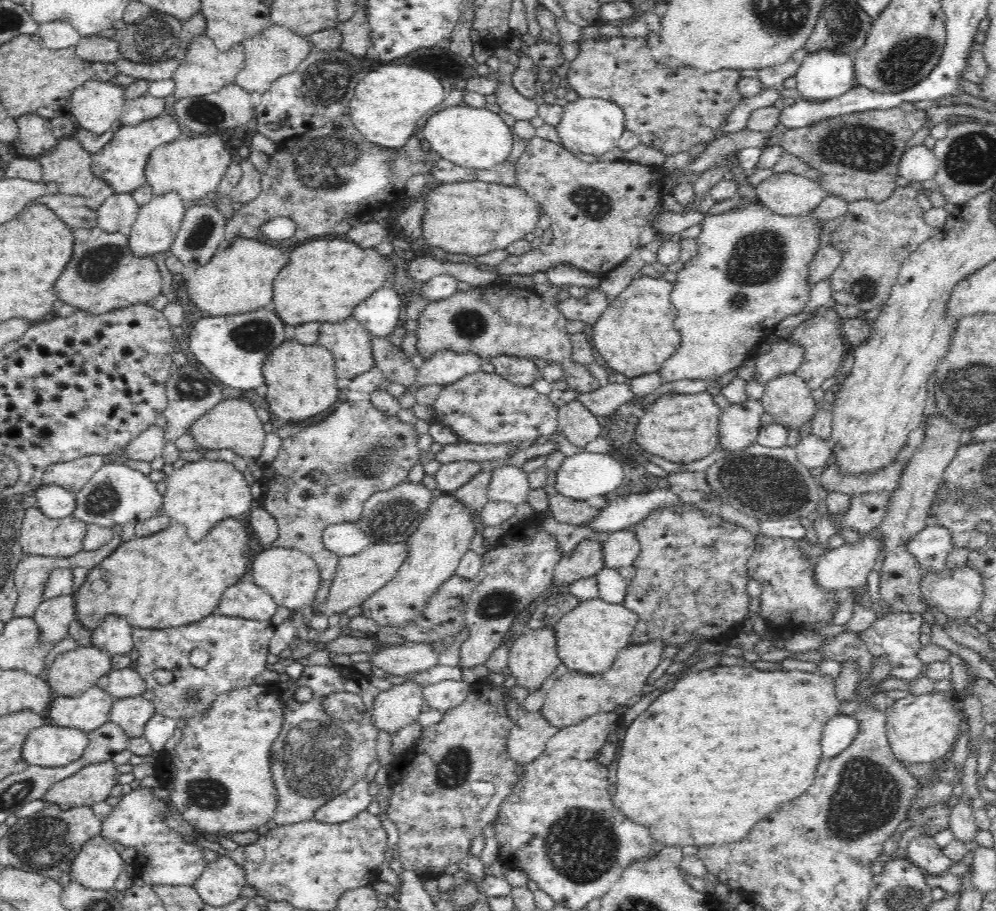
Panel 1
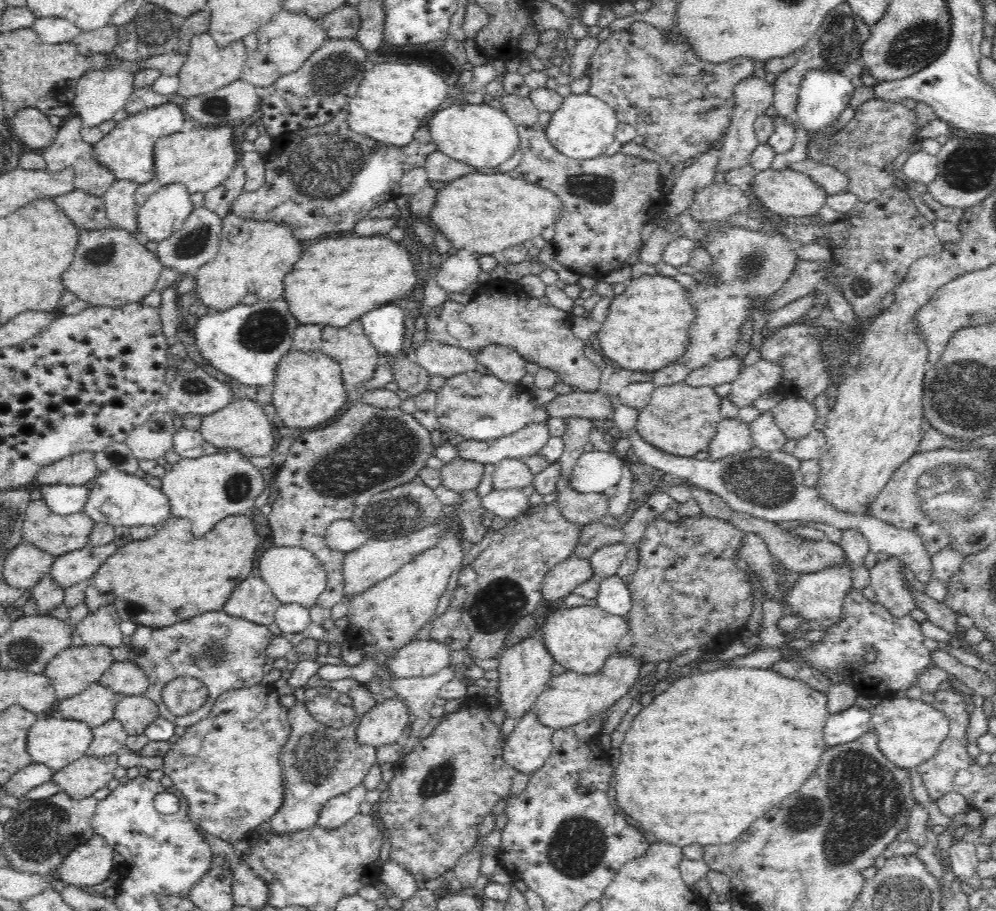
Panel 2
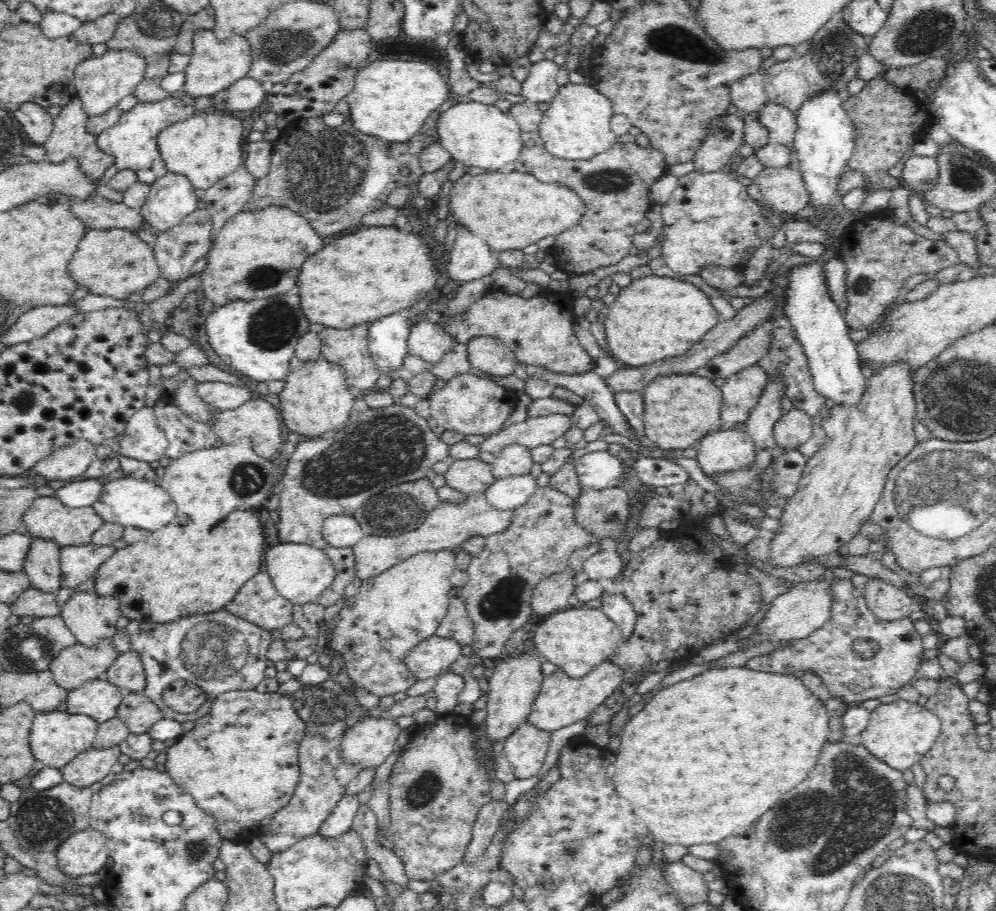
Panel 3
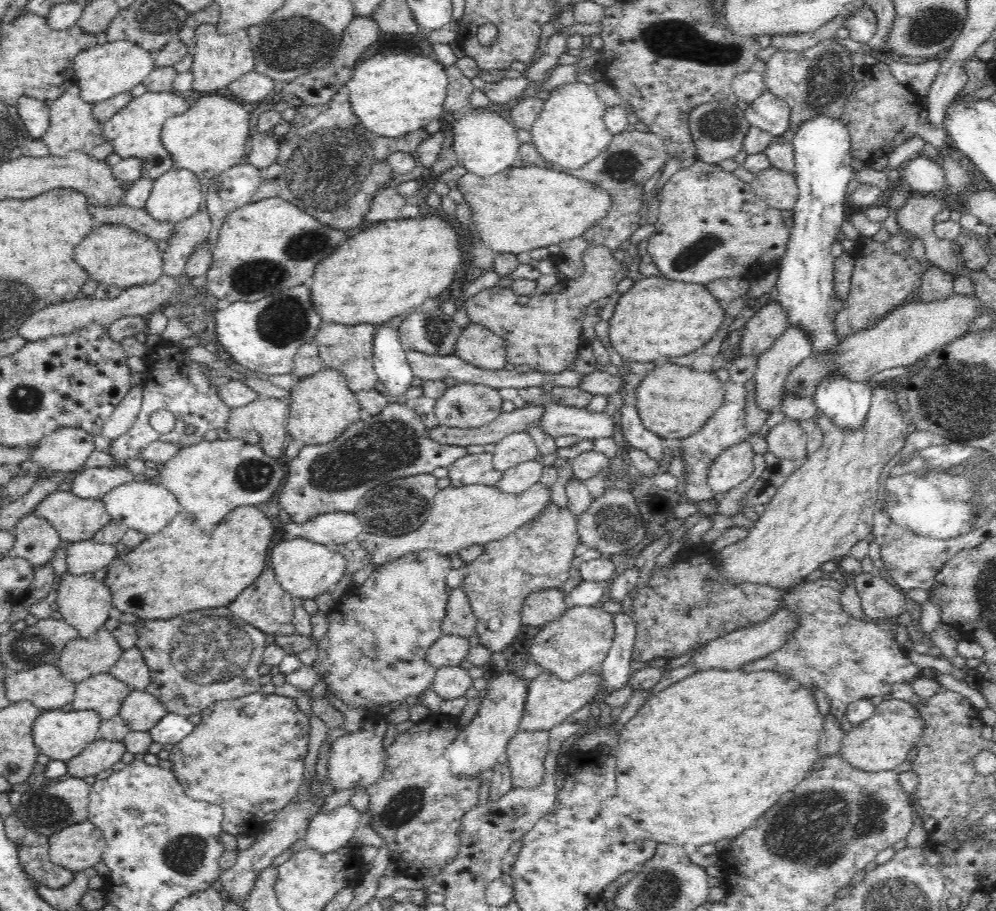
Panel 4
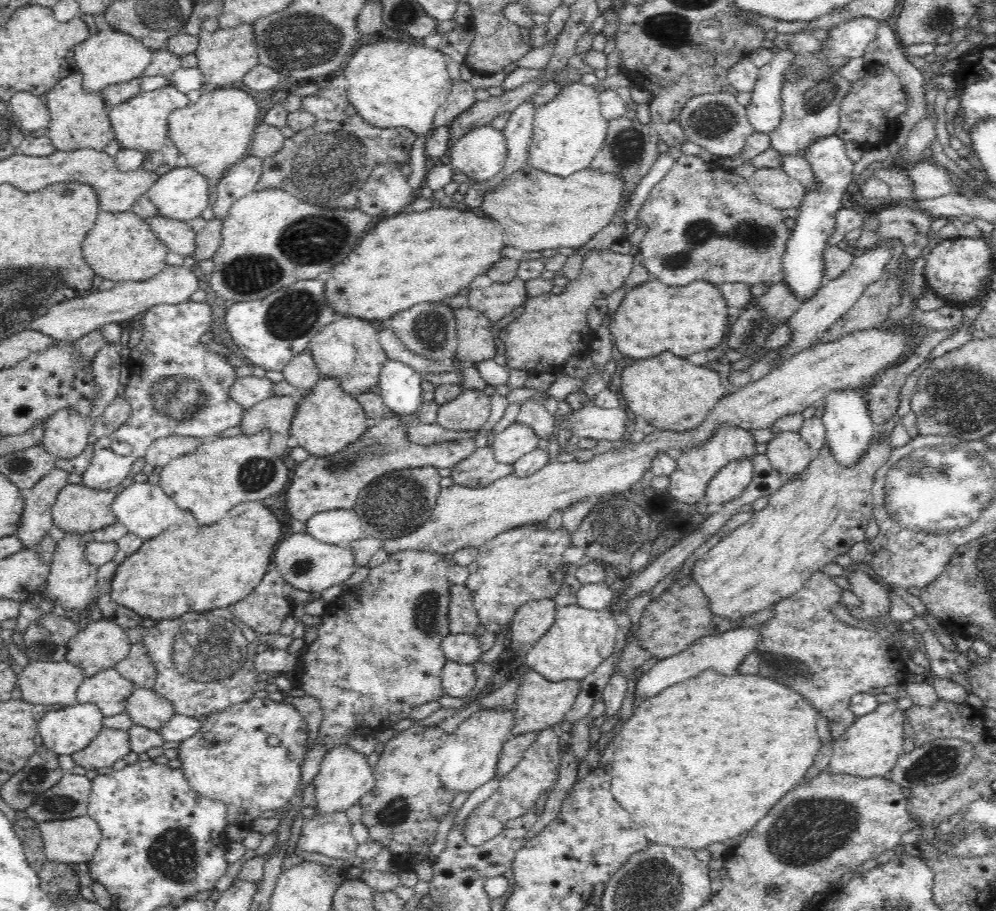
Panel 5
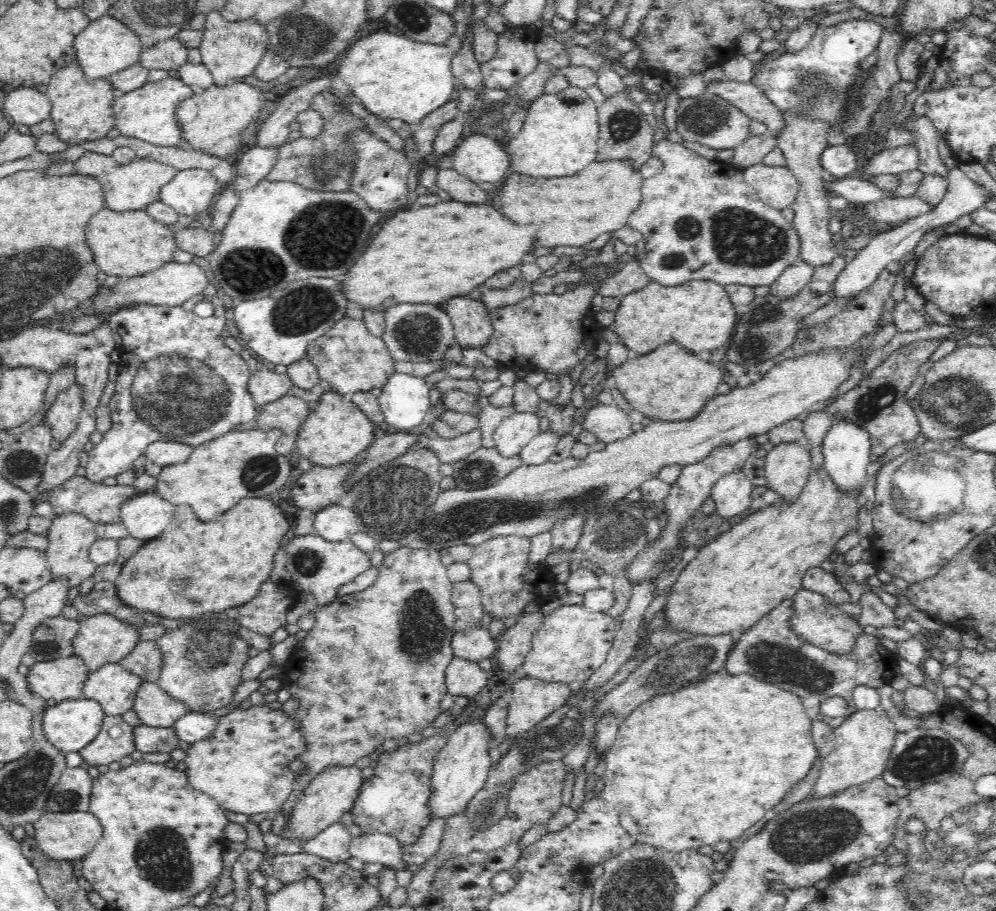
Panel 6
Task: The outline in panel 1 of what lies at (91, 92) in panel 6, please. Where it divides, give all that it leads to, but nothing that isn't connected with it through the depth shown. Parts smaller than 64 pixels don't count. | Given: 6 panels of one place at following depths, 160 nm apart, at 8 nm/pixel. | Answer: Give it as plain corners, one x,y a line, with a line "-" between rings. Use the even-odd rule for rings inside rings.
73,134
68,137
60,139
57,146
48,151
44,155
38,156
40,158
41,166
43,167
42,182
55,182
59,184
59,193
68,194
69,196
83,196
86,199
86,206
92,210
97,210
102,206
114,190
102,181
100,177
93,174
91,167
91,154
78,144
78,140
73,138

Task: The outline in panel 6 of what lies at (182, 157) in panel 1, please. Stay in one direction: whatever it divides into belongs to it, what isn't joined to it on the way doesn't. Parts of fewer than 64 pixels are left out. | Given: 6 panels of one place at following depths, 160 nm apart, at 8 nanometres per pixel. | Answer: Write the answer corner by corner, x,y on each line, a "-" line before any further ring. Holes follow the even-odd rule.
235,81
226,86
214,83
202,94
193,94
178,105
176,118
182,129
182,138
186,139
194,150
215,158
234,160
235,150
240,144
240,135
248,124
259,116
265,98
262,91
242,81

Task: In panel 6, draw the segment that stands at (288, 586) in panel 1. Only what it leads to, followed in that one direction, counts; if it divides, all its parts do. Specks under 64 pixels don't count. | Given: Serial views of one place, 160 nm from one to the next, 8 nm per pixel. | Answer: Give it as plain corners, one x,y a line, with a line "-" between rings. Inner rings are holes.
314,532
289,536
284,547
285,567
291,580
304,592
313,594
318,606
330,604
344,584
352,582
372,566
370,554
360,550
352,541
329,541

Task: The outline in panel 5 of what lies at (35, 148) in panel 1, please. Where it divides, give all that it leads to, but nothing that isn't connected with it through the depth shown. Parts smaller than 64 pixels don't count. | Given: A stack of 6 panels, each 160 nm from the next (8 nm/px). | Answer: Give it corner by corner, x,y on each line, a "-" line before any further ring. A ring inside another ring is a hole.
17,91
7,105
10,106
11,112
19,122
19,128
25,133
48,128
51,119
49,106
38,95
28,91

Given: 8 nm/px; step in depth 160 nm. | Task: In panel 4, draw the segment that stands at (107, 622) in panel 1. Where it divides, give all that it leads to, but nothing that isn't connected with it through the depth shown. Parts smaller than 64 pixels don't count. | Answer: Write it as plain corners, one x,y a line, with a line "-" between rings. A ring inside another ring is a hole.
70,571
61,577
57,590
57,615
66,623
79,630
79,637
90,638
98,629
105,626
108,610
113,606
112,593
103,581
96,580
92,573
74,575

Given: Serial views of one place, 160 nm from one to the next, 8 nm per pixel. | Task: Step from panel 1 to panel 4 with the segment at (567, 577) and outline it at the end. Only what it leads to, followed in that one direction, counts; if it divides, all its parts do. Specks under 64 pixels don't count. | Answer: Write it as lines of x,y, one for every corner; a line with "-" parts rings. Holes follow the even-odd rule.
546,588
526,597
522,609
521,624
543,627
562,616
566,610
566,594
562,588

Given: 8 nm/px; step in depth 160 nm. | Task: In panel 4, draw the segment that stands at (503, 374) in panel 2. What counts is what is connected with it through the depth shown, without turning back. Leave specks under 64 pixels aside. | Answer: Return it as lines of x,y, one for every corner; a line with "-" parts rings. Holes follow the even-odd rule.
472,321
461,329
454,354
463,361
486,370
504,369
508,363
504,339

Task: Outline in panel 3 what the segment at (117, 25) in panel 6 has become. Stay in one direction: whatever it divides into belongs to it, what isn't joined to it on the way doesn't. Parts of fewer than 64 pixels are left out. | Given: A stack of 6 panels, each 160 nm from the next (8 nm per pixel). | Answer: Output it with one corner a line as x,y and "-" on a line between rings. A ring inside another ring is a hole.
108,49
102,56
92,56
79,62
75,70
75,89
88,116
98,116
116,106
124,96
130,96
145,78
149,60
136,51

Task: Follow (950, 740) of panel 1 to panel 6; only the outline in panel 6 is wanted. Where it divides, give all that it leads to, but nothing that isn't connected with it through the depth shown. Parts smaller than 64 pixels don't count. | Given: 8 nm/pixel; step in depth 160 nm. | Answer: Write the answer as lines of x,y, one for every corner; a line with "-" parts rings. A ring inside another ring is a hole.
880,706
874,710
857,710
846,717
841,726
834,727
834,748
822,758
820,776
818,782
814,784
812,798
826,798
852,786
859,786
882,777
896,733
894,722

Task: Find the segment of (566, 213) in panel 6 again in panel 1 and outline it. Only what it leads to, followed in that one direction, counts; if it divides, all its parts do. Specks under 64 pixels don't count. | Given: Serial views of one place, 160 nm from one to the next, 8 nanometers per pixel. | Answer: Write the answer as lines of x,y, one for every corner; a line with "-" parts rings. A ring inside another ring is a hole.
483,180
442,183
424,197
427,212
423,216
423,244
426,248
440,246
454,254
472,257
504,250
526,234
534,233
541,207
521,187
490,184

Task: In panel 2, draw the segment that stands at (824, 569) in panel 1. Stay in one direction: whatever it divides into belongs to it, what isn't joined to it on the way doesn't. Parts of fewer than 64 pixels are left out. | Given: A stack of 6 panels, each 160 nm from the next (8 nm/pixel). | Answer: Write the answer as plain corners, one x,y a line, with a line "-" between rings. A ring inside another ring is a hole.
849,563
834,568
826,568
820,572
799,573
798,580
785,594
783,602
787,604
787,614
806,618
807,622
826,620
826,618
837,618
843,608
844,597
852,588
852,574

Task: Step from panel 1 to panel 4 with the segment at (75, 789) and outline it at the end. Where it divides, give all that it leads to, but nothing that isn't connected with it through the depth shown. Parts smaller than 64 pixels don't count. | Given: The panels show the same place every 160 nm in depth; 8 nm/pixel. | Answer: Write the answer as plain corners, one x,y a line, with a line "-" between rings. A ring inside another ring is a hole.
97,738
80,754
66,761
68,776
80,779
96,777
100,772
112,769
116,762
122,760
125,752
123,741

